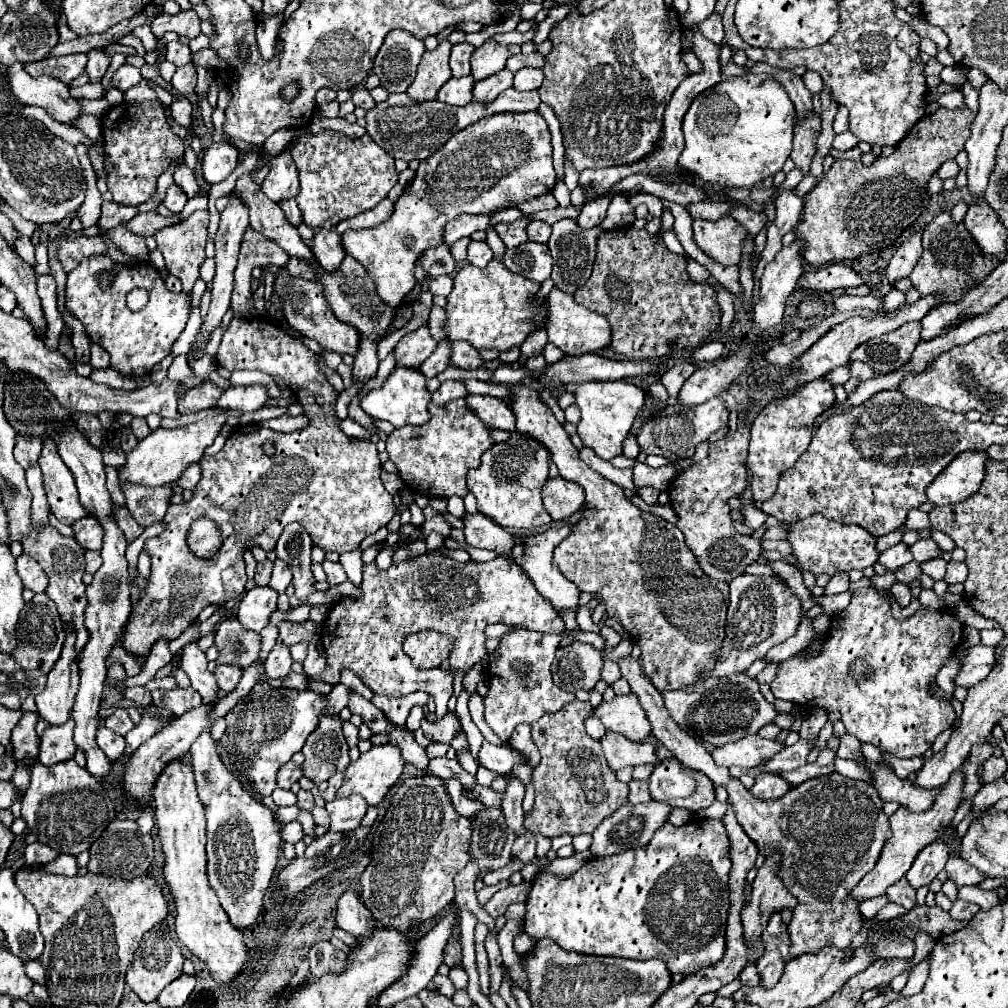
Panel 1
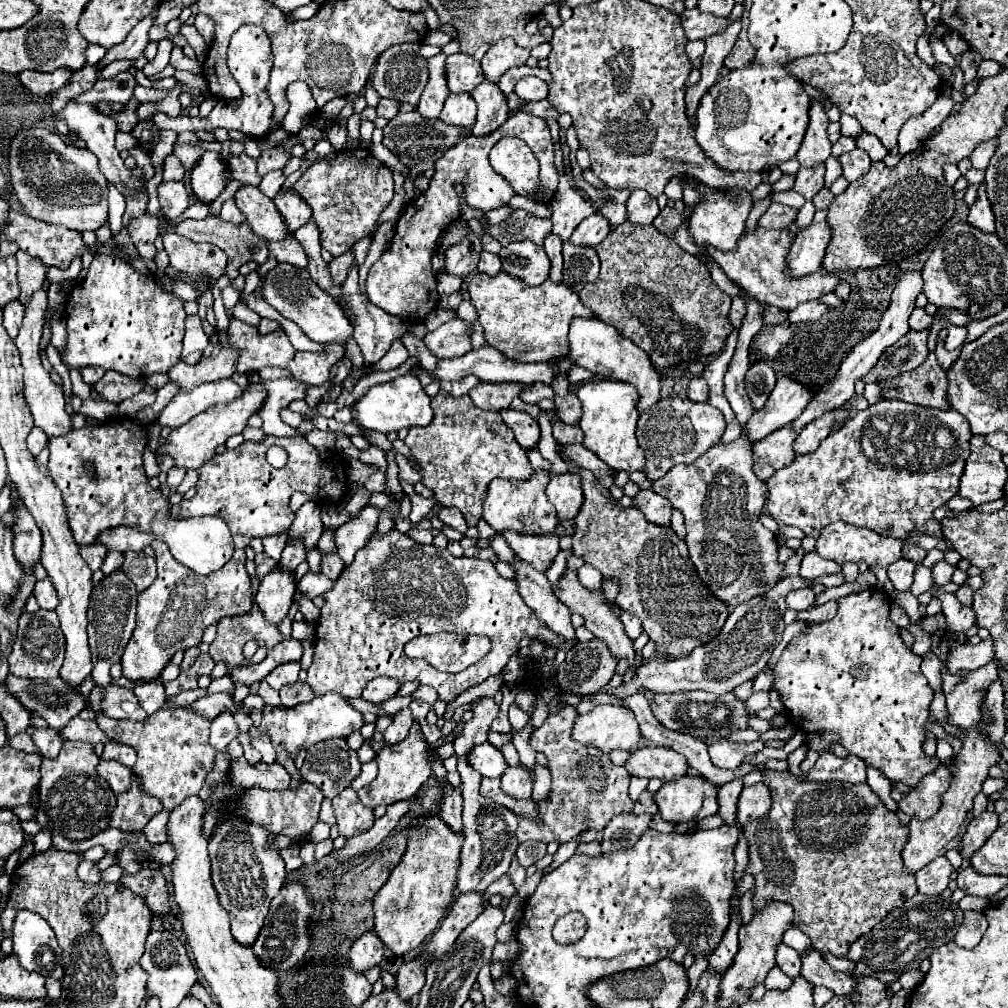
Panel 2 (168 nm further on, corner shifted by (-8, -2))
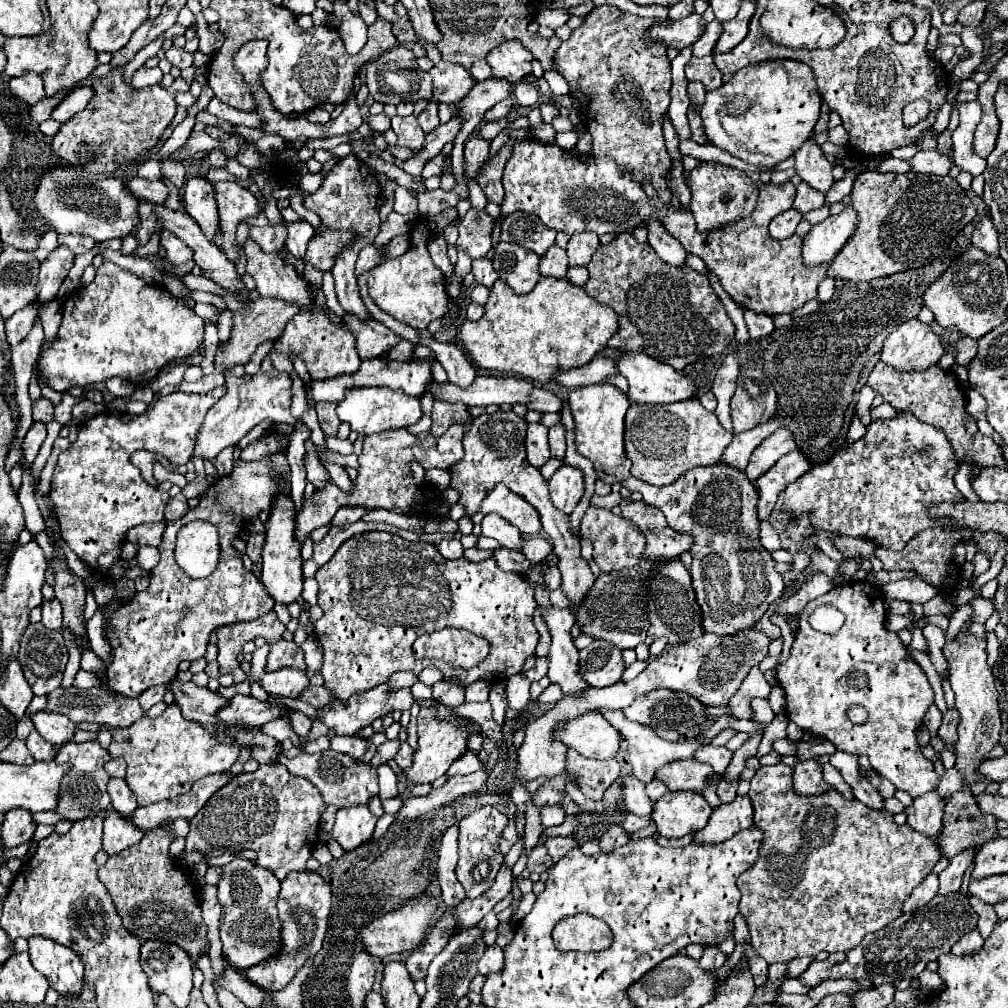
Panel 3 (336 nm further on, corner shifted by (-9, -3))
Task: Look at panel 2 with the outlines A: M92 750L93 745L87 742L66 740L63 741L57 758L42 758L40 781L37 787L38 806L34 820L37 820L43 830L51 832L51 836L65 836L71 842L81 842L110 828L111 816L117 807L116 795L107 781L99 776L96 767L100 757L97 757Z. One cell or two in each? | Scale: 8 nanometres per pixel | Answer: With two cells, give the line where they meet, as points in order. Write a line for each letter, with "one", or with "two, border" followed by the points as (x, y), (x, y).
A: one

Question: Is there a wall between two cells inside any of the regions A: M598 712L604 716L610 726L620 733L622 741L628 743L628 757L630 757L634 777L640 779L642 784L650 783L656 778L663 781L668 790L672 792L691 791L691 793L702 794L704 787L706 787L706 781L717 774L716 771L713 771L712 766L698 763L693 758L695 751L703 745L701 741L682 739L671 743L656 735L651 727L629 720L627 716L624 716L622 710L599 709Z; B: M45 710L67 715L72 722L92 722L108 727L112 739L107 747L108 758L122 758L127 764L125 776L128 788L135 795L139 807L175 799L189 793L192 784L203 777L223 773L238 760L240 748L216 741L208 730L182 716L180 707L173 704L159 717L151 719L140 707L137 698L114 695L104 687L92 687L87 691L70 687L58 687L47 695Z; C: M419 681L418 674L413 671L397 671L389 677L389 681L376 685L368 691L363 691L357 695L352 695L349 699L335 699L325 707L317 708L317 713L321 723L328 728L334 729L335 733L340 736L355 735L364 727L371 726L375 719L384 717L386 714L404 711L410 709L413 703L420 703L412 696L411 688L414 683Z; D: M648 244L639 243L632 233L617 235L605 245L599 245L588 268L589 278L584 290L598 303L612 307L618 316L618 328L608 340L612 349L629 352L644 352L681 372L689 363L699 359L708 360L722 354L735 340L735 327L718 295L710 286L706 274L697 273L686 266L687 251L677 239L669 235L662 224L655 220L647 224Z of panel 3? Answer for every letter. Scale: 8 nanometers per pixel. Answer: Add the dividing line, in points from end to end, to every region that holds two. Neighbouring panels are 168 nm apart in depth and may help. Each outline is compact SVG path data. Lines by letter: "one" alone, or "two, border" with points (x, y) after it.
A: two, border (692, 758), (667, 762), (655, 774), (655, 777)
B: two, border (144, 715), (130, 726), (109, 728)
C: two, border (387, 681), (388, 685), (393, 689), (405, 686), (410, 688)
D: two, border (649, 243), (653, 250), (666, 262), (676, 266), (685, 266)

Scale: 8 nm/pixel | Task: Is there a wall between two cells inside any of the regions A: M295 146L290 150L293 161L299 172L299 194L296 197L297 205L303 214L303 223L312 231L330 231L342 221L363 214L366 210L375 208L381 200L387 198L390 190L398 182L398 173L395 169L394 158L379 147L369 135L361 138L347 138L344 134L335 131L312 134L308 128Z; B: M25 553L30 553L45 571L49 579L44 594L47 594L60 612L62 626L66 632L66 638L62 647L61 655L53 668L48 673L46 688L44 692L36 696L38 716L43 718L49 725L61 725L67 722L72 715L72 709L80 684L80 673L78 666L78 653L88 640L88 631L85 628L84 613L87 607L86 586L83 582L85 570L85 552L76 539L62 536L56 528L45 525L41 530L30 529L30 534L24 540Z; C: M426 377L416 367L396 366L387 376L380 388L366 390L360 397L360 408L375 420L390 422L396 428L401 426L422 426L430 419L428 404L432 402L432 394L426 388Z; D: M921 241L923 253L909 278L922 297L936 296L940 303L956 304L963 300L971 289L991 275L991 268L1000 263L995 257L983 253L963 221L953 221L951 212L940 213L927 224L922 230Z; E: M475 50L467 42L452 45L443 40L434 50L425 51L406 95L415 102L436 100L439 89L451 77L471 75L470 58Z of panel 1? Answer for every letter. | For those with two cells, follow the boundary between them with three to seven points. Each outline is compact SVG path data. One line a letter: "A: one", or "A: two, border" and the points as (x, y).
A: one
B: two, border (62, 621), (67, 620), (73, 627), (75, 634), (74, 647), (77, 653)
C: one
D: one
E: two, border (452, 45), (447, 61), (447, 67), (452, 76)

